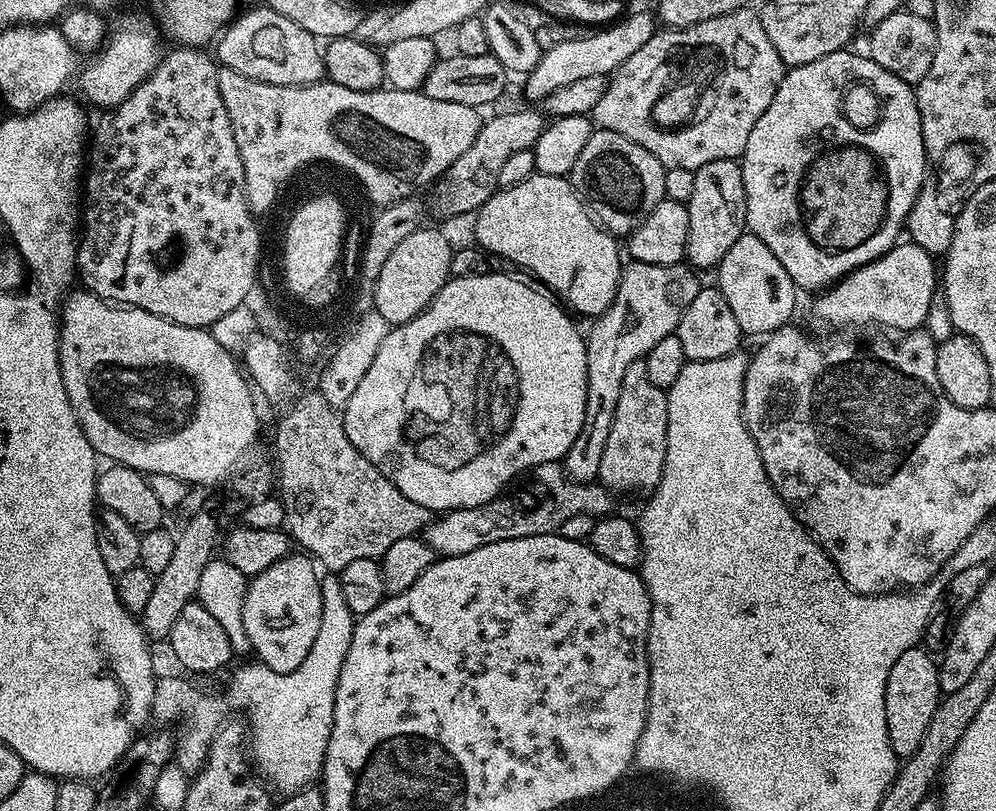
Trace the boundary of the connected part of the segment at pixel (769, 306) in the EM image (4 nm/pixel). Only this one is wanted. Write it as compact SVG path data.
M745 234L726 250L726 258L715 269L715 283L722 298L730 305L730 310L738 321L741 333L745 337L767 337L769 332L777 332L783 324L793 319L792 311L796 308L798 289L790 274L786 274L786 266L774 258L774 250L762 242L762 238Z

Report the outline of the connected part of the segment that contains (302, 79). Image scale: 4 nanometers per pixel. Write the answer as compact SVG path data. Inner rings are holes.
M266 6L243 12L228 21L215 41L214 56L223 67L254 82L266 82L274 86L318 84L325 79L324 54L318 47L317 37Z

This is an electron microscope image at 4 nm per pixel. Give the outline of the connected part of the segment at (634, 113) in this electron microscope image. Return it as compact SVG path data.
M745 6L730 14L722 14L718 18L698 22L689 28L668 28L657 31L656 35L650 38L650 42L646 42L646 46L642 46L642 50L630 54L630 58L626 58L626 62L622 62L622 66L612 73L602 98L598 98L598 104L594 106L594 110L590 114L595 127L605 132L622 134L622 138L630 138L630 142L634 142L650 154L654 154L654 158L658 158L658 162L663 164L665 169L691 168L695 170L706 166L706 162L736 160L743 157L746 142L750 138L750 130L754 130L758 118L762 118L762 114L766 114L766 106L770 106L770 102L774 102L774 94L786 71L784 59L780 57L778 50L774 50L770 38L766 38L766 30L762 30L759 11L752 9L751 12L750 8Z

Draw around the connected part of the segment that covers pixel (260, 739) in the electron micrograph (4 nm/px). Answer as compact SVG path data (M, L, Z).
M325 573L320 579L320 589L321 625L309 653L296 670L280 672L259 662L246 664L233 674L225 699L200 692L180 678L161 677L157 681L153 717L162 720L180 714L182 726L174 742L174 762L187 775L195 775L203 768L209 746L225 721L230 703L236 708L244 707L250 760L254 768L256 763L255 771L269 785L272 783L280 794L291 794L321 779L326 746L333 728L334 690L338 686L342 662L346 662L346 650L350 650L356 620L343 597L337 573Z

